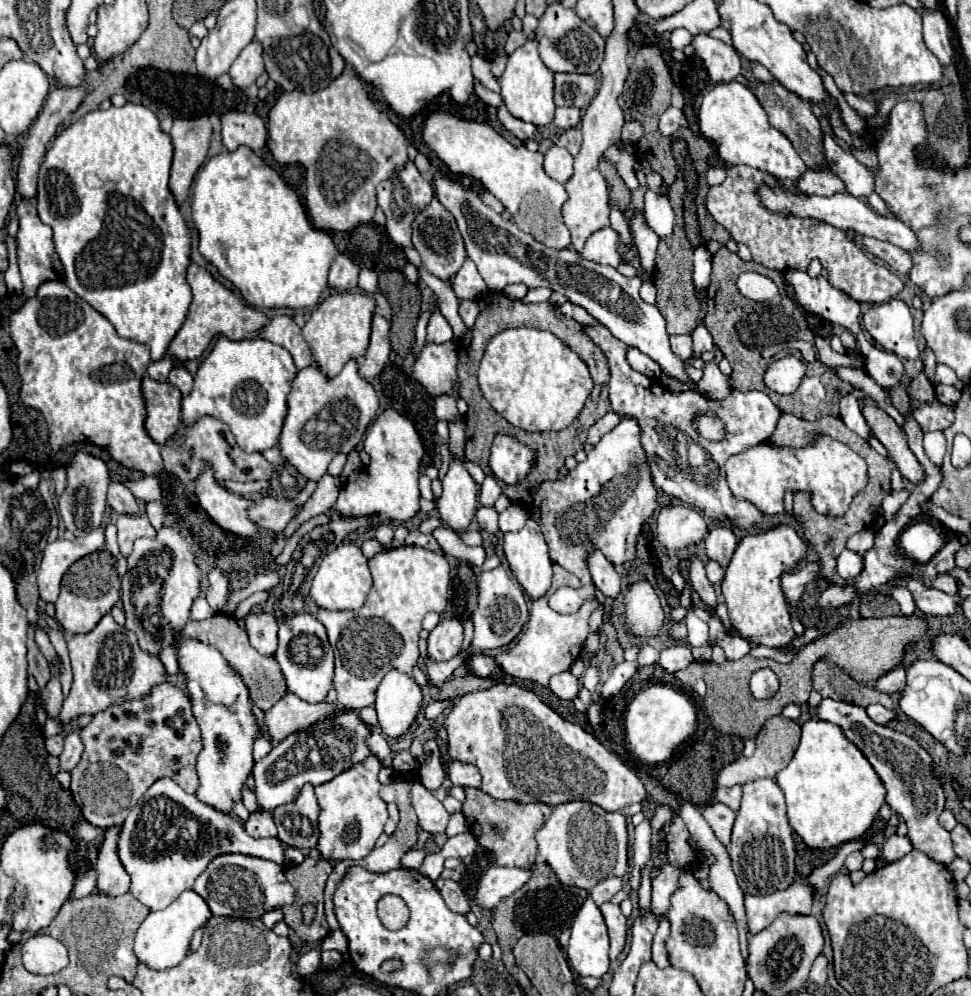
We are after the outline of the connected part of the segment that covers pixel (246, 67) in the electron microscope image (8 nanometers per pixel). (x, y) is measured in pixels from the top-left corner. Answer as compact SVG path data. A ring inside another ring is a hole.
M251 41L241 53L239 57L233 61L229 75L233 79L233 83L239 89L245 89L247 85L255 83L255 79L265 71L265 61L263 61L263 45L259 41Z

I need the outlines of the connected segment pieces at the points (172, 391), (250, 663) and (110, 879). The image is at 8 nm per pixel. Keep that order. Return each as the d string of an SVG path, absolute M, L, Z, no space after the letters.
M145 377L143 379L143 393L147 399L147 421L145 421L147 433L157 443L169 441L181 423L181 391L175 385L171 385L169 381L161 383L161 381L155 381L151 377Z
M215 613L211 619L207 621L189 621L183 629L183 633L187 633L189 637L197 637L199 641L207 641L209 645L215 645L223 657L227 657L229 665L235 665L235 669L239 669L243 681L247 681L247 687L251 691L251 699L253 703L261 709L261 711L269 711L279 699L285 697L287 693L287 683L285 683L285 675L277 663L275 657L265 657L261 653L257 653L245 635L245 629L235 621L233 615L225 615L225 613Z
M121 825L107 827L103 845L99 847L97 865L95 865L95 869L99 873L99 879L97 879L99 893L113 895L113 897L127 893L129 885L131 885L131 877L127 875L127 871L119 859L119 853L117 853L119 851L117 849L119 831L121 831Z

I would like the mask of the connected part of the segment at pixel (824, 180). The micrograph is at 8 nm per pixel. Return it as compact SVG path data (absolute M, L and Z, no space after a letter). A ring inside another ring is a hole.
M829 169L825 171L809 171L805 173L795 187L801 193L817 193L817 195L831 195L831 193L845 193L841 179L837 179Z

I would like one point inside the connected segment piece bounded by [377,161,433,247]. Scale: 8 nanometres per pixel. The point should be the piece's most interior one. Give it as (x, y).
(402, 195)

